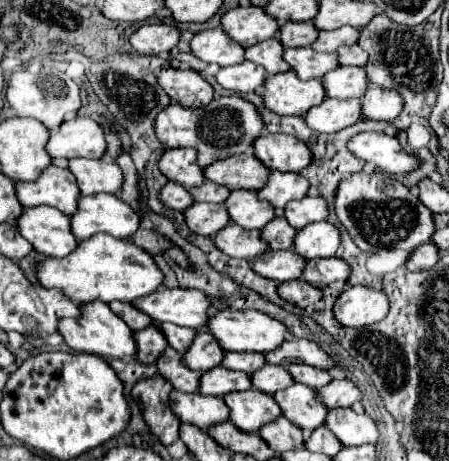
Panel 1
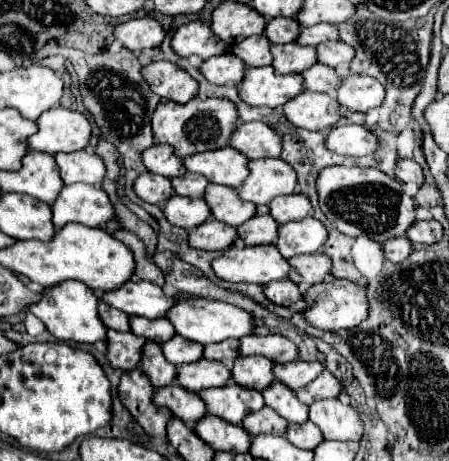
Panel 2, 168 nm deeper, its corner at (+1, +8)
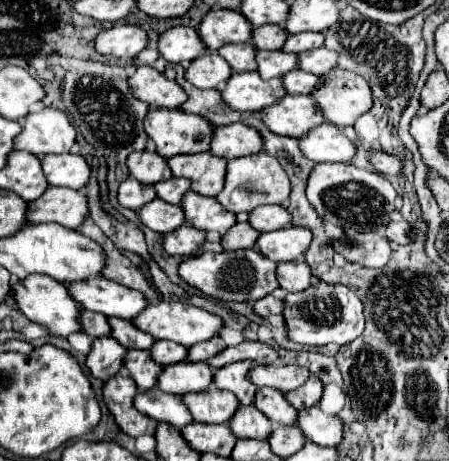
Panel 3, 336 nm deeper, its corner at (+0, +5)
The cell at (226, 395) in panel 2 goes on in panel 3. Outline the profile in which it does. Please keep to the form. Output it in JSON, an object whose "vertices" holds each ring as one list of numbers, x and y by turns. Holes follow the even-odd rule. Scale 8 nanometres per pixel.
{"vertices":[[215,387,193,395,183,395,181,401,193,415,193,421,199,423,227,423,239,407,237,397,233,393,219,391]]}

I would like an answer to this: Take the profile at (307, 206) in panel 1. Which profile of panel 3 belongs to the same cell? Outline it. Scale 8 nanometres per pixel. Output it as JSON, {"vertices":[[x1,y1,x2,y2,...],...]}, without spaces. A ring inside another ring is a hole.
{"vertices":[[261,205,249,213,249,225,255,227,259,233,275,231,281,227,287,227,291,223,291,217,285,207,281,205]]}

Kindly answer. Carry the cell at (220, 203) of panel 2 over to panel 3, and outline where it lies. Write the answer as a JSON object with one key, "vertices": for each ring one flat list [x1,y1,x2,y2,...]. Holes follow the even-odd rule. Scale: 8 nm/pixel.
{"vertices":[[187,191,179,205,185,211,185,223,199,231,217,231,219,235,225,235,225,231,235,225,235,215,225,211,215,197,201,197,193,191]]}

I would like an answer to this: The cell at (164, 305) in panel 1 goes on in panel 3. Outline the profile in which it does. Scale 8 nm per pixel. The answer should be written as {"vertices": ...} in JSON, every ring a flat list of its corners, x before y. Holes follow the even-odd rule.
{"vertices":[[105,277,89,279,89,283,69,283,67,291,83,309,103,313,107,317,133,319,147,307,147,301,139,291,121,287]]}

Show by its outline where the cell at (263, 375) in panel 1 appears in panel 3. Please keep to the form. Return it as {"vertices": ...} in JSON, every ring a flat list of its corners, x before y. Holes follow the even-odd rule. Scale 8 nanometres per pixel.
{"vertices":[[239,361,239,363,231,363,225,365,221,369,215,371,213,375,213,385,217,389,223,391,231,391,241,405,251,405,257,387,249,381,249,369,251,369,251,361]]}

